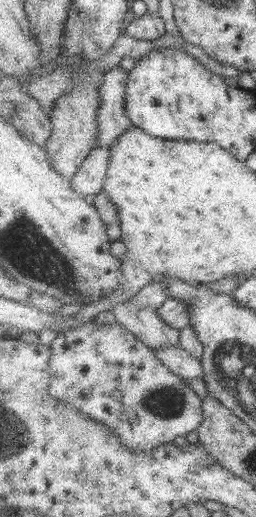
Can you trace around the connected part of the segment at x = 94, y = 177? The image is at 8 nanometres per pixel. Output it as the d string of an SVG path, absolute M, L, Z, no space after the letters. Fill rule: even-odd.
M97 147L85 159L80 172L71 180L73 190L80 193L81 197L96 197L103 191L104 182L108 173L111 158L110 148Z

